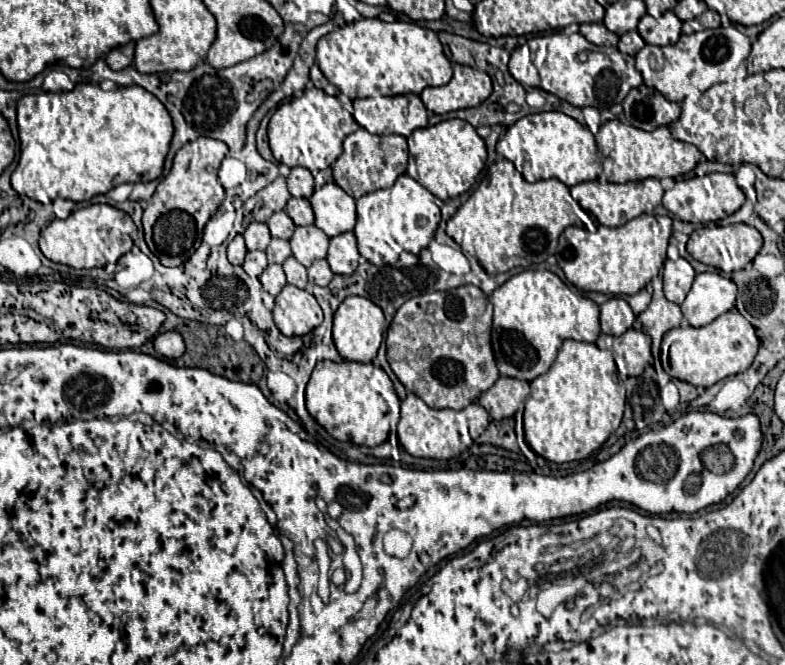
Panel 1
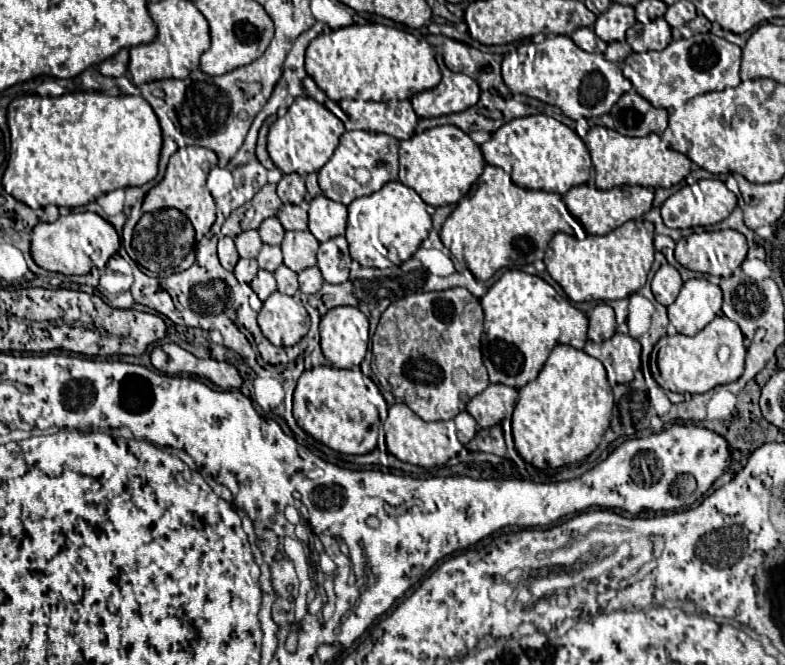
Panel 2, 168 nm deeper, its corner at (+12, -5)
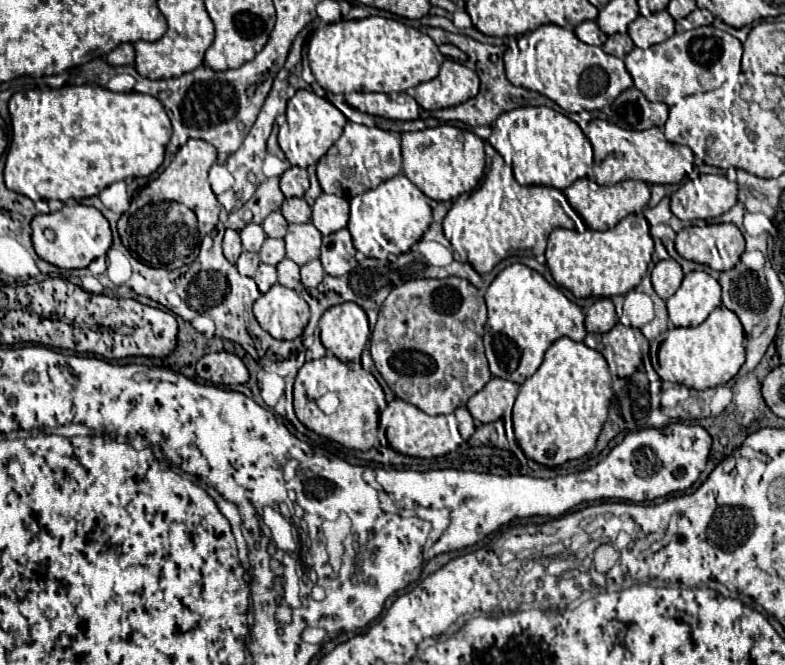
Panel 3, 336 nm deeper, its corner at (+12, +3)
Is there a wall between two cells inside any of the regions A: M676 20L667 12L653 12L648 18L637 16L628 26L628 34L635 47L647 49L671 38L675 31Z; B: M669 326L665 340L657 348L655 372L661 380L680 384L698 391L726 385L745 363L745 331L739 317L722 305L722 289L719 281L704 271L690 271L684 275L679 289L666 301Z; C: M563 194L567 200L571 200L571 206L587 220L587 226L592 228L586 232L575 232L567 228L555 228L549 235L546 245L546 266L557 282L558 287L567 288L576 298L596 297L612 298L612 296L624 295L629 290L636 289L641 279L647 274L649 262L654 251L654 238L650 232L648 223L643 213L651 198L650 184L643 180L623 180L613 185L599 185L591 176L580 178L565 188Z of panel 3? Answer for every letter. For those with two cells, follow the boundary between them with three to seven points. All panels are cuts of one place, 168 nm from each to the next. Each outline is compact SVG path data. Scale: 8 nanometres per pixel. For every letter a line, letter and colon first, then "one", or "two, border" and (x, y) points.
A: one
B: two, border (722, 305), (718, 305), (697, 325), (671, 326)
C: two, border (642, 212), (629, 213), (609, 229), (592, 229)

